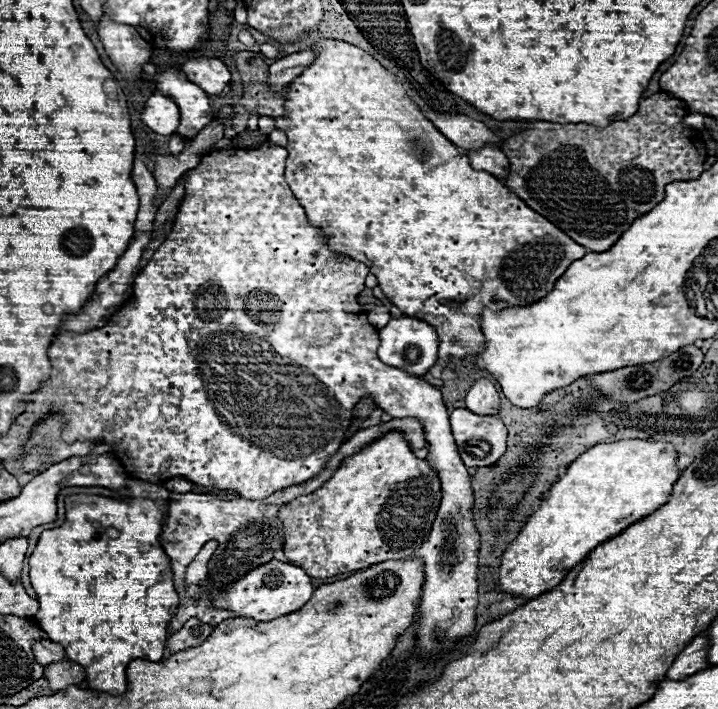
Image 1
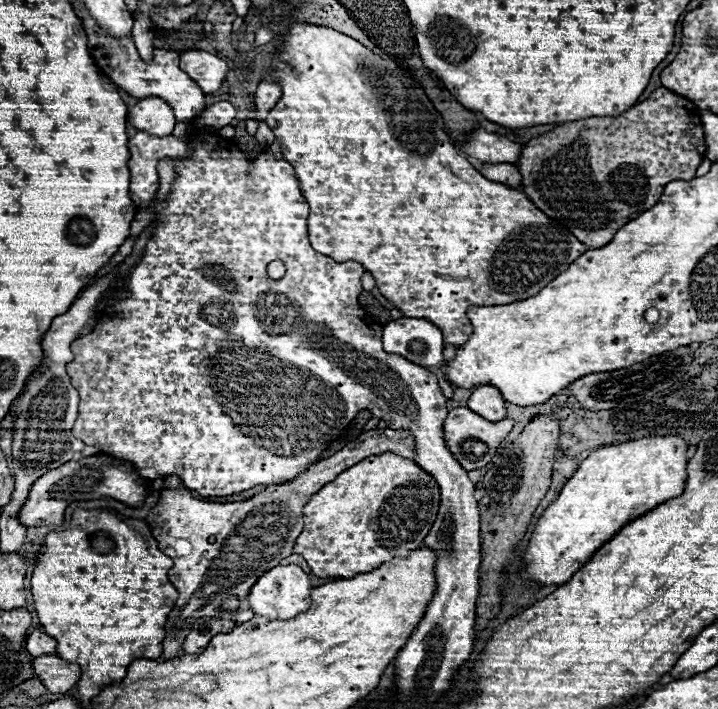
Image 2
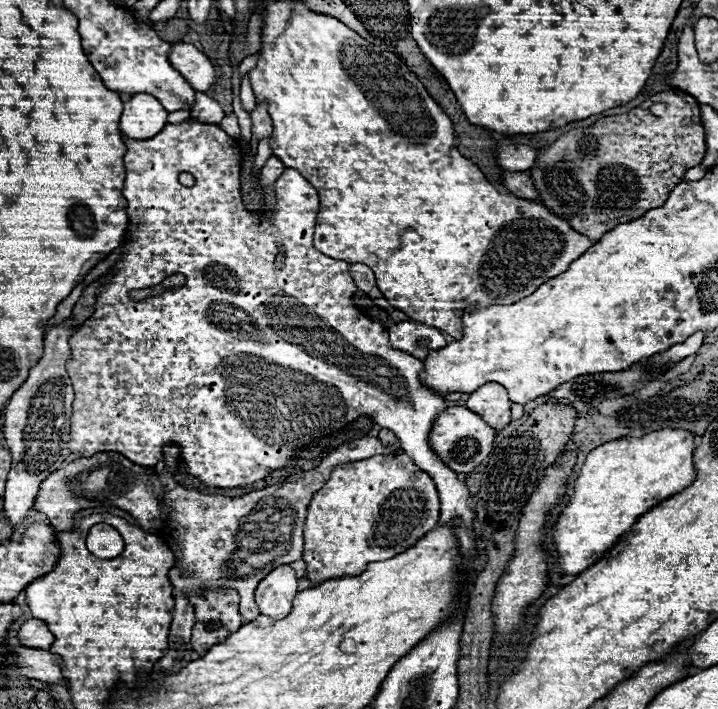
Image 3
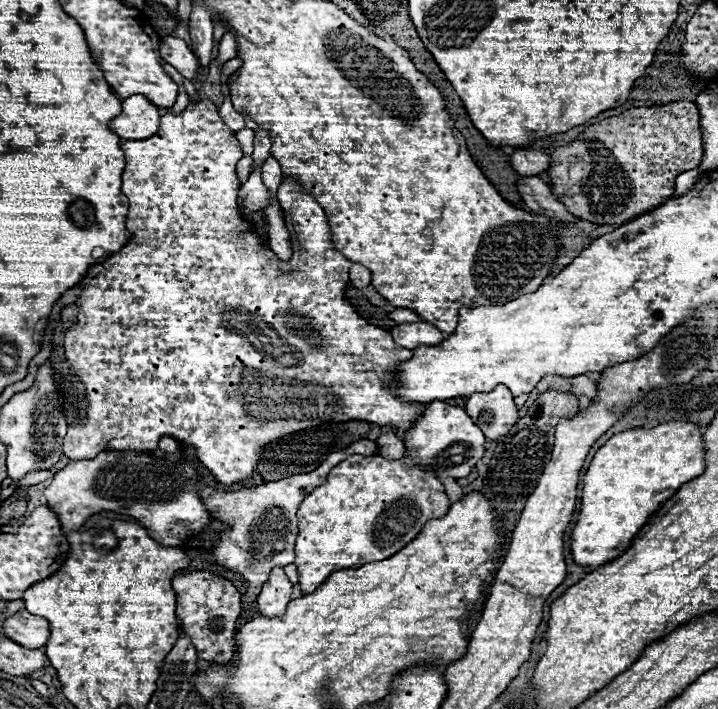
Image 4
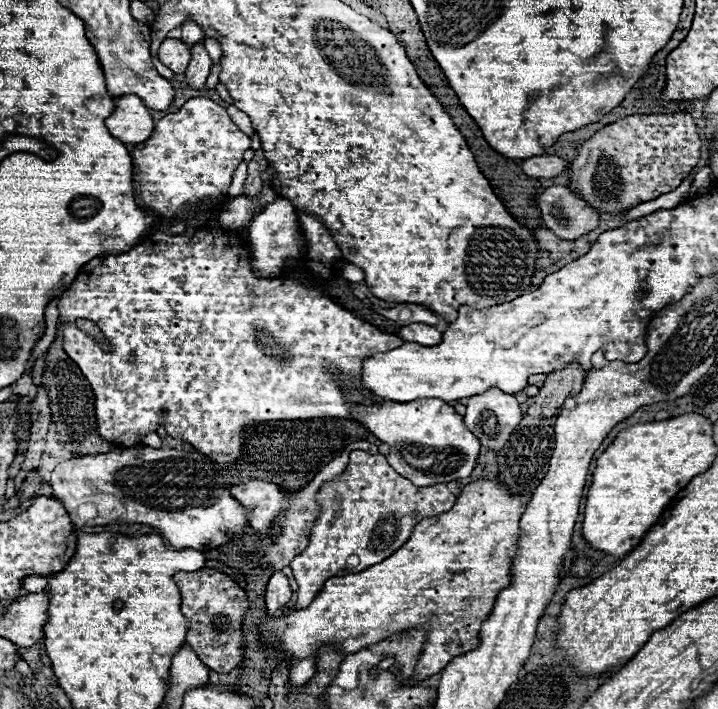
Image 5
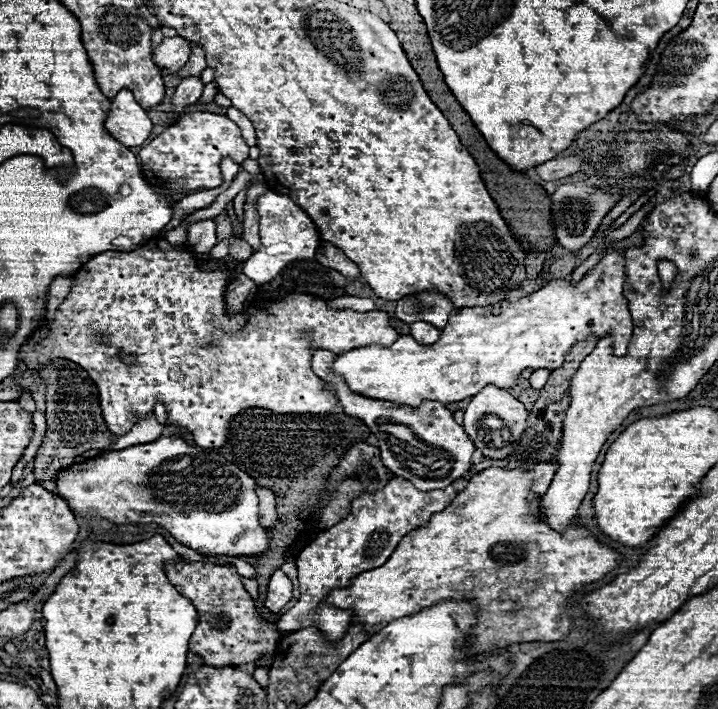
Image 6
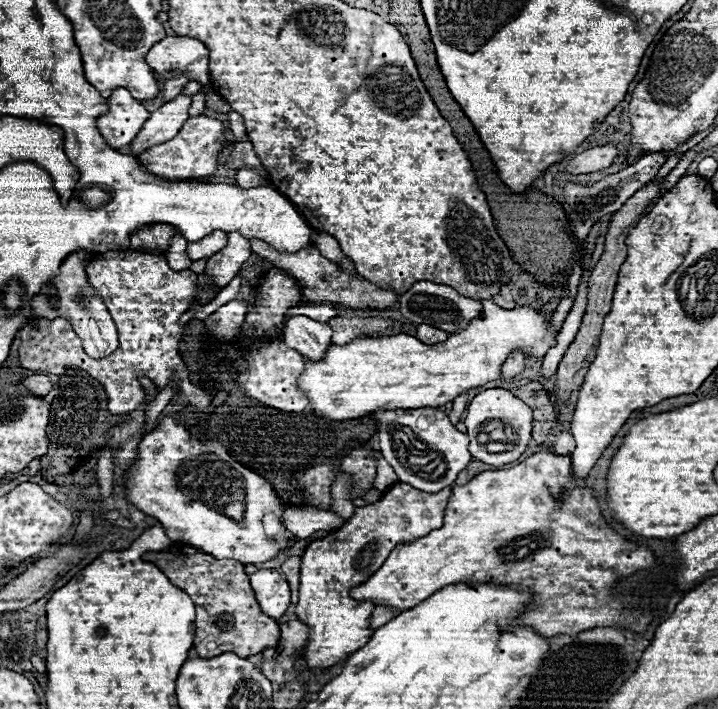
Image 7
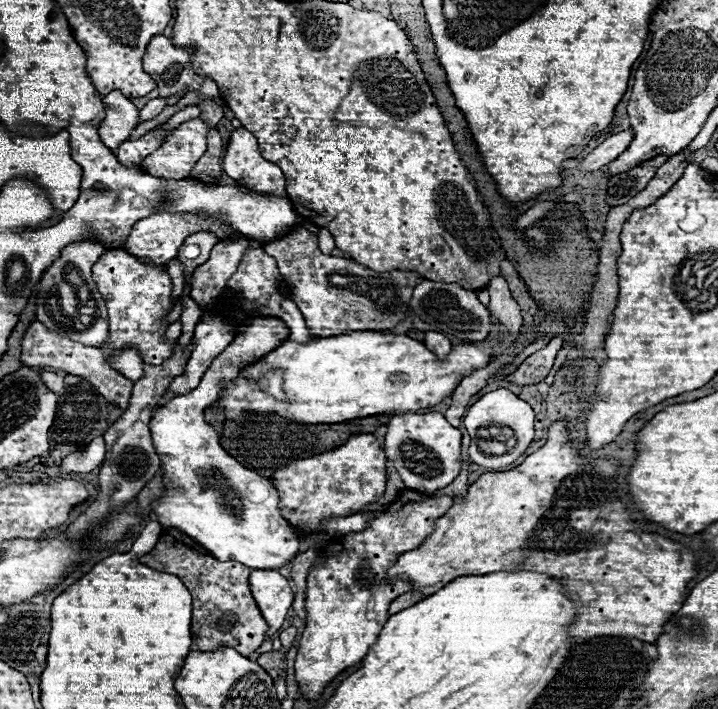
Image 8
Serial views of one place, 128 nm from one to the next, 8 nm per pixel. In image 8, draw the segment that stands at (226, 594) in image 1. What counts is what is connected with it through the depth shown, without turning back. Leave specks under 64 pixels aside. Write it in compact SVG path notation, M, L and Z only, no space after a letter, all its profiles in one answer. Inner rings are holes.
M252 570L250 574L250 590L258 602L258 608L262 610L270 630L266 632L264 644L250 654L250 660L258 660L262 654L272 650L272 636L280 630L288 608L294 602L294 594L288 586L288 580L276 572L276 570Z

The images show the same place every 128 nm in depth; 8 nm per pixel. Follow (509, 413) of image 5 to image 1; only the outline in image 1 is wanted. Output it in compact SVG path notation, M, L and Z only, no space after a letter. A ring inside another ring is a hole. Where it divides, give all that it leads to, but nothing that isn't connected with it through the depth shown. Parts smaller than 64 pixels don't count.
M486 378L476 380L464 400L466 400L466 408L474 410L474 414L482 414L482 416L498 414L500 396L498 396L498 390L494 388L494 384Z

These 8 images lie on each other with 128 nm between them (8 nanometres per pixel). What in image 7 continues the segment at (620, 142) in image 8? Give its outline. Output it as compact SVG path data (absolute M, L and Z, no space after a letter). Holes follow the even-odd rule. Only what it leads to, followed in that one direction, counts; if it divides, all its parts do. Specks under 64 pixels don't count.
M616 144L596 146L592 150L586 150L586 152L578 154L572 162L568 162L566 172L570 172L570 174L598 172L602 168L608 168L616 156L618 156L618 146Z

